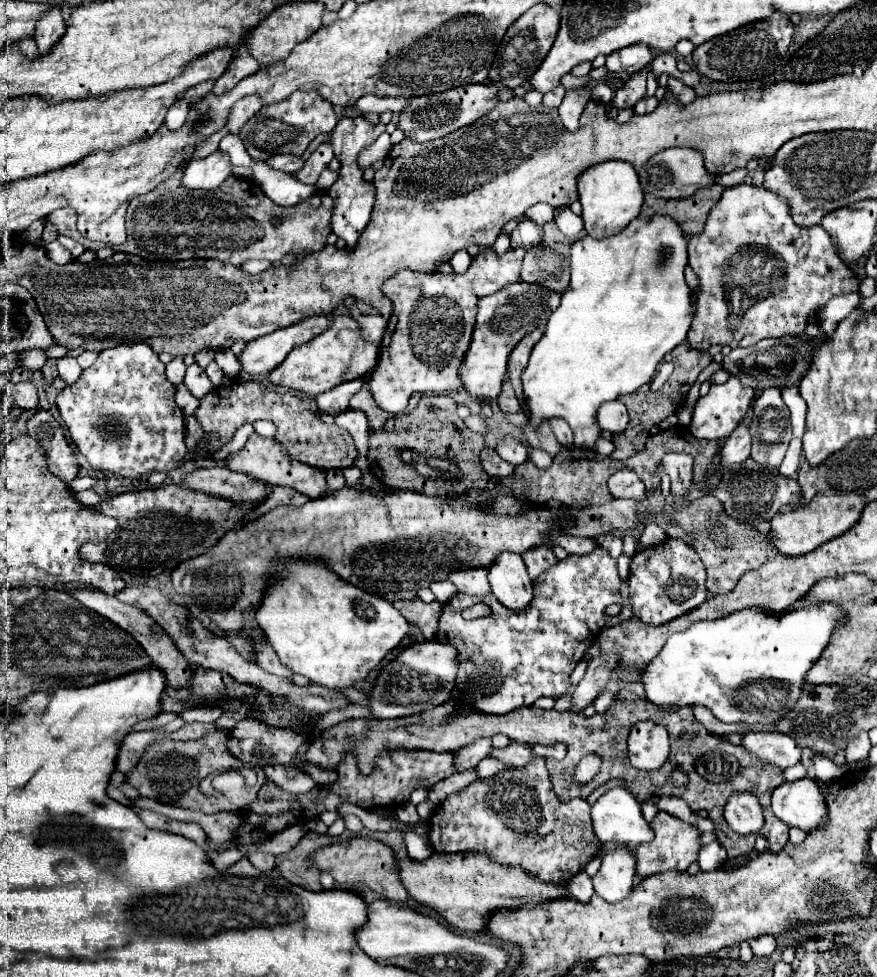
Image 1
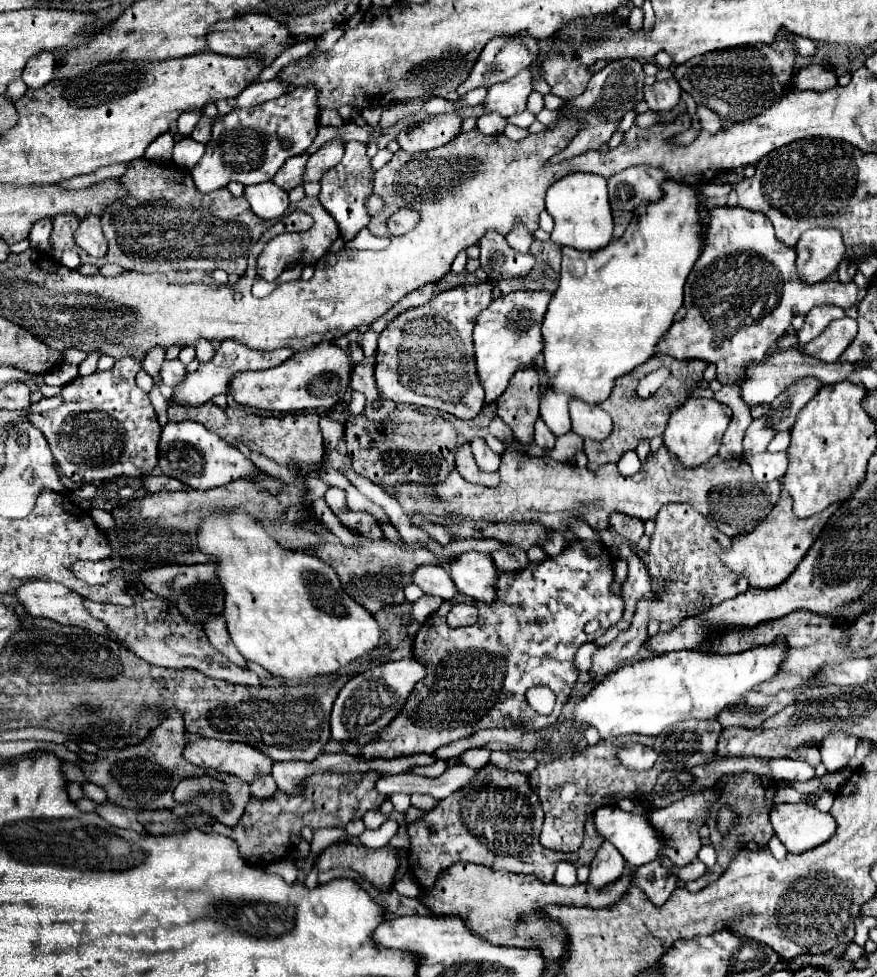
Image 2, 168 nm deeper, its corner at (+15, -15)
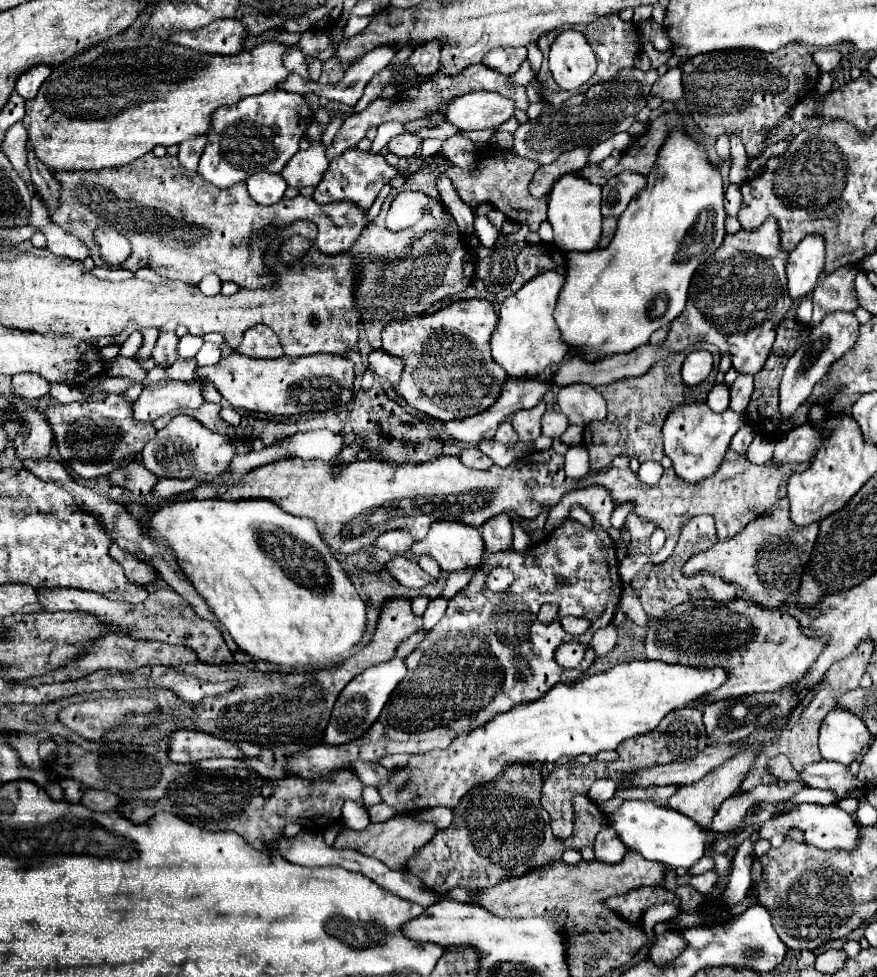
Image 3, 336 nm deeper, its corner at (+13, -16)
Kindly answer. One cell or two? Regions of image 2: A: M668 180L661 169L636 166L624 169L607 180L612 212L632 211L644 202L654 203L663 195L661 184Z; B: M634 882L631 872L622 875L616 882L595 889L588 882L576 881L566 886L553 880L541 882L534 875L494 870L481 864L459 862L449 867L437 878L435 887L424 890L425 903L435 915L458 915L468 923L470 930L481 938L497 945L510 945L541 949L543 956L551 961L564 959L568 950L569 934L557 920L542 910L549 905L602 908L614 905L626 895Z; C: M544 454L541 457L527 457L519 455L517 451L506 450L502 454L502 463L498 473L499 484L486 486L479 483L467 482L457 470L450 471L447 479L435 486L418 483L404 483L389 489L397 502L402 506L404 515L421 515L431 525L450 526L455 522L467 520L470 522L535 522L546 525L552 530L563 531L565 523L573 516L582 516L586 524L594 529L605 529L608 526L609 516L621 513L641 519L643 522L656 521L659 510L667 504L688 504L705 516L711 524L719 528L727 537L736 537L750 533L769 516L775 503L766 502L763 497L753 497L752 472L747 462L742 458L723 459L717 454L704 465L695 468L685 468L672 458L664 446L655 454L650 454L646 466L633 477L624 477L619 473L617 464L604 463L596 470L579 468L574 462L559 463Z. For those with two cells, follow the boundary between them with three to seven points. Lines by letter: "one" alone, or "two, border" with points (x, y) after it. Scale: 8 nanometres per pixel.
A: one
B: one
C: one

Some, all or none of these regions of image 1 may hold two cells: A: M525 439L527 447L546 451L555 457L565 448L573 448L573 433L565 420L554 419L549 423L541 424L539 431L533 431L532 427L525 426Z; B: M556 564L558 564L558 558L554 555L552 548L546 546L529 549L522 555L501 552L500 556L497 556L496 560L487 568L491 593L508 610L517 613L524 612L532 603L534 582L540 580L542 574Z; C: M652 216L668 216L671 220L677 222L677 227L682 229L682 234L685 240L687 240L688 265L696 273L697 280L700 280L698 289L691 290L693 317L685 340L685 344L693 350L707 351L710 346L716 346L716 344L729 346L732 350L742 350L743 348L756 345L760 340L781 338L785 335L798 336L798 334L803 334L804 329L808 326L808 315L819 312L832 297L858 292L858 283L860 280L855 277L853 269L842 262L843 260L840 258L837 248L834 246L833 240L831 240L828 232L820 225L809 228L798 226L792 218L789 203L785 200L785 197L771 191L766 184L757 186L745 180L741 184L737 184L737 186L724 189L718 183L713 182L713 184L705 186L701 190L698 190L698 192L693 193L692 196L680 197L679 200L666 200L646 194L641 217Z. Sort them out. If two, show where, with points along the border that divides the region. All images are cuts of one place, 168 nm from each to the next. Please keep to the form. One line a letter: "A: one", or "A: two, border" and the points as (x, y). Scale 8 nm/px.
A: two, border (549, 422), (556, 439), (565, 447)
B: two, border (522, 555), (524, 567), (529, 577), (534, 581)
C: two, border (724, 189), (708, 213), (703, 230), (693, 235), (687, 241)

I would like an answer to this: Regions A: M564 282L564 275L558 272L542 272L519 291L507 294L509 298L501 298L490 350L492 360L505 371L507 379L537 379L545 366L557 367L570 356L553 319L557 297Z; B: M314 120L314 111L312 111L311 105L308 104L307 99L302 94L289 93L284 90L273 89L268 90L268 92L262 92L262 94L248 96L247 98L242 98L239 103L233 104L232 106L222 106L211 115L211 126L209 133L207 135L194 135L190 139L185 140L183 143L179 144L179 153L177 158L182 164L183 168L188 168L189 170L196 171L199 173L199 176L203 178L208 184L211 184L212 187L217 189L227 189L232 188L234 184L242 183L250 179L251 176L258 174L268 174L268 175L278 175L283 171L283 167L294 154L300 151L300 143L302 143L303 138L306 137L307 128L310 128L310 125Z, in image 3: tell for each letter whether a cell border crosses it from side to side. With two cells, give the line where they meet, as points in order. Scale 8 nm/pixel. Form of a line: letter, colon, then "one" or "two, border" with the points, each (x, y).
A: one
B: two, border (206, 135), (206, 142), (198, 159), (196, 170)

